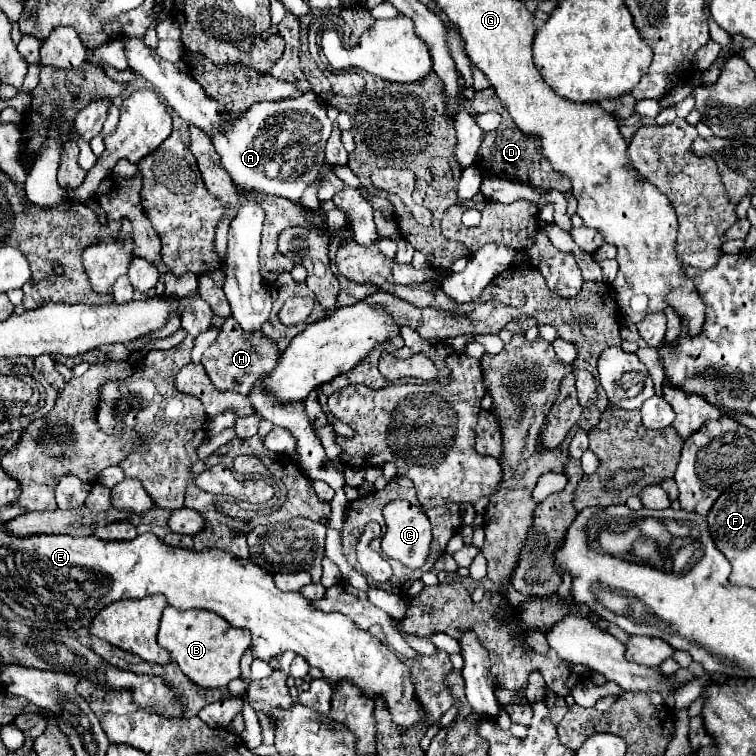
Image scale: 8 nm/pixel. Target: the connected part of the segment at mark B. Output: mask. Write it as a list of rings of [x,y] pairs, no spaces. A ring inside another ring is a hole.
[[[166,607],[160,621],[158,643],[170,651],[172,659],[180,665],[182,673],[190,681],[200,687],[214,689],[226,687],[232,679],[240,677],[240,657],[250,647],[250,635],[248,631],[240,631],[228,625],[228,621],[212,611],[178,611],[174,607]]]

